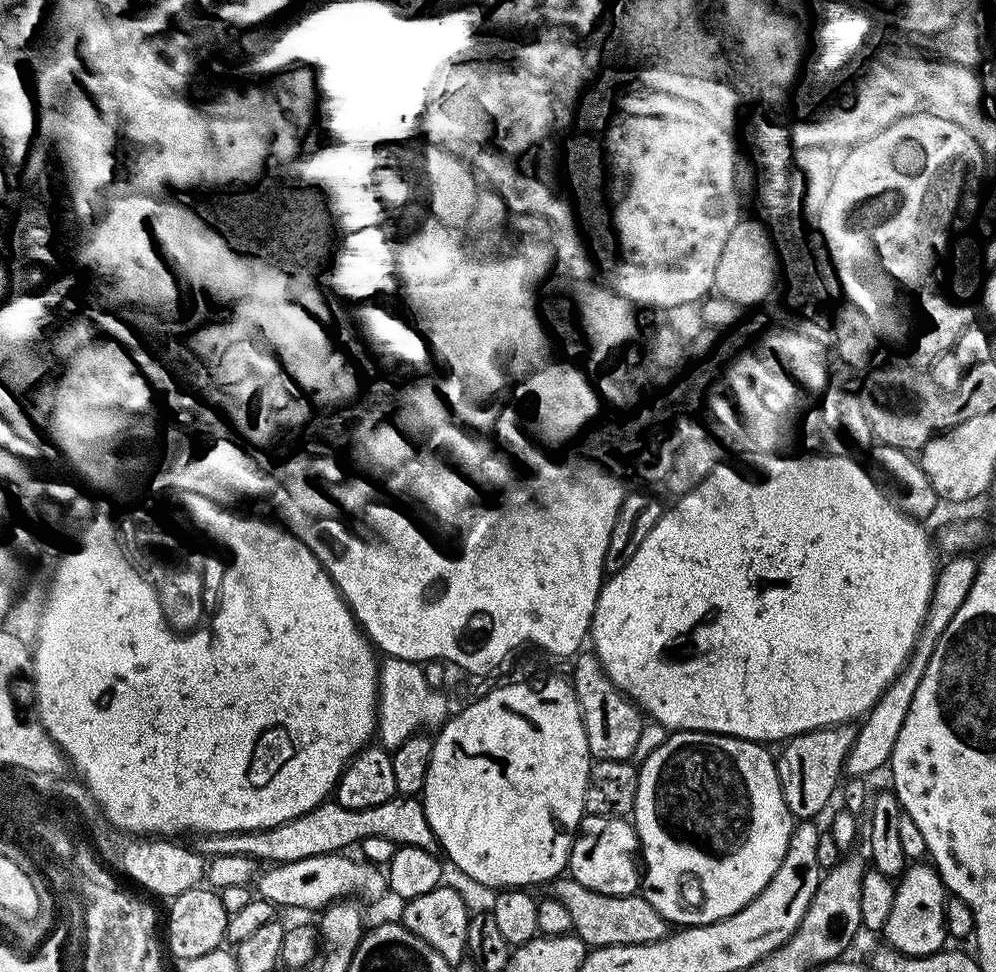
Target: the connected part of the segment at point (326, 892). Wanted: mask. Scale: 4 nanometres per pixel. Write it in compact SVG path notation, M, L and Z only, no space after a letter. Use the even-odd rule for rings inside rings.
M348 854L302 858L298 862L274 864L259 873L254 888L259 899L284 908L317 908L323 910L333 902L349 898L380 900L388 892L388 877L383 867L368 863L363 858L351 860Z

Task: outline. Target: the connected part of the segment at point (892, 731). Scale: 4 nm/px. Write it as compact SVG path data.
M953 555L947 562L949 564L945 568L943 565L936 573L932 601L928 604L928 613L924 619L924 624L920 627L920 636L916 640L911 658L904 663L904 668L896 675L894 682L890 682L890 686L882 694L882 698L869 710L868 715L863 717L862 723L856 728L856 737L850 746L850 754L846 754L846 762L844 763L844 772L849 777L869 778L868 776L874 775L883 764L885 767L891 761L894 742L898 742L898 733L902 730L902 722L906 722L906 714L910 714L910 702L914 702L914 694L918 690L918 682L922 682L922 678L926 674L926 666L930 662L930 658L934 654L942 634L946 630L946 626L950 626L950 618L954 618L954 614L958 614L958 606L962 606L962 602L966 602L966 594L970 594L970 586L974 586L976 565L978 563L975 555Z

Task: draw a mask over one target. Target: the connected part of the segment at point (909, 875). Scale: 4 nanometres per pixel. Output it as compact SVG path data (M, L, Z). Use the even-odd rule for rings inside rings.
M912 862L905 867L902 875L895 881L896 893L894 906L890 909L890 918L886 918L883 939L893 948L907 956L929 956L945 947L944 940L949 939L948 928L944 925L944 901L946 889L935 867L928 862Z

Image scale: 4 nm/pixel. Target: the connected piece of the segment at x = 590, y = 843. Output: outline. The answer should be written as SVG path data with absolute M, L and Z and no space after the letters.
M585 815L572 842L567 871L573 880L598 894L633 895L642 884L635 827L624 818Z

